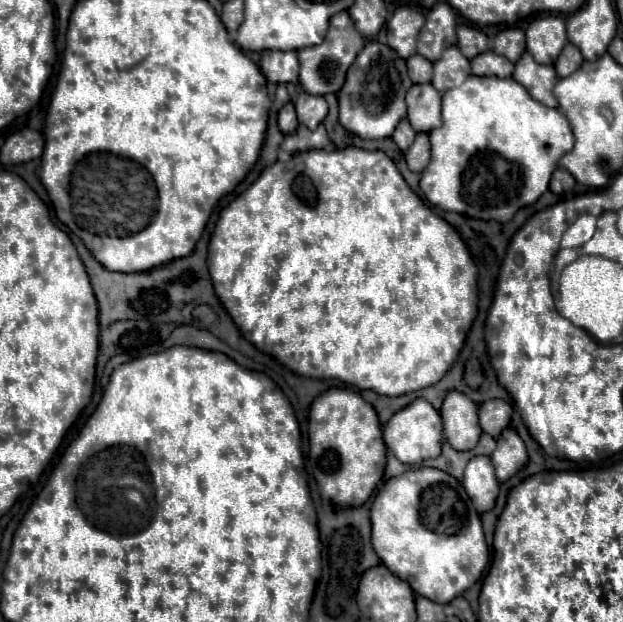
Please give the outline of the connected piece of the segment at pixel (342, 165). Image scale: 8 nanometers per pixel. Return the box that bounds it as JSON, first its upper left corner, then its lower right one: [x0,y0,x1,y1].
[208,147,478,397]

